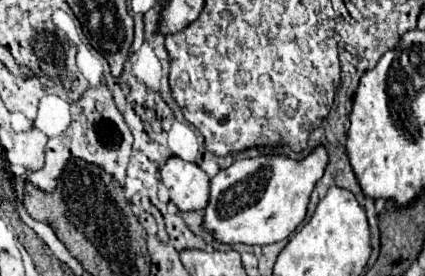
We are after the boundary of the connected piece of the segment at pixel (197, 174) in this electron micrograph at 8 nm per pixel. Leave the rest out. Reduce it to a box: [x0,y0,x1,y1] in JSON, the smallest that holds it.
[160,157,208,211]

